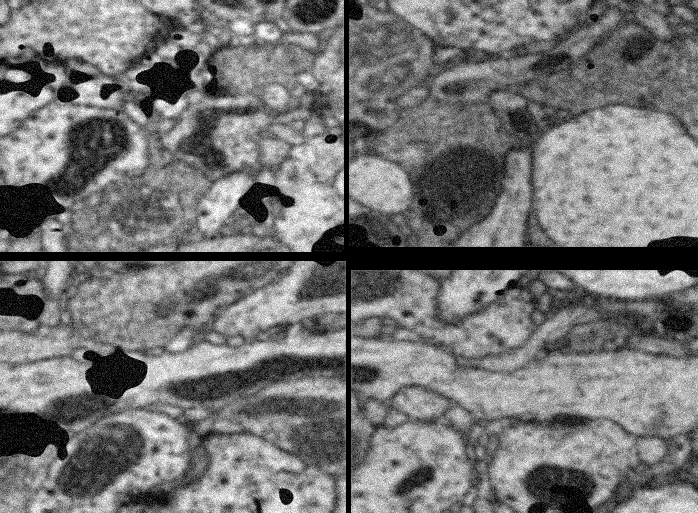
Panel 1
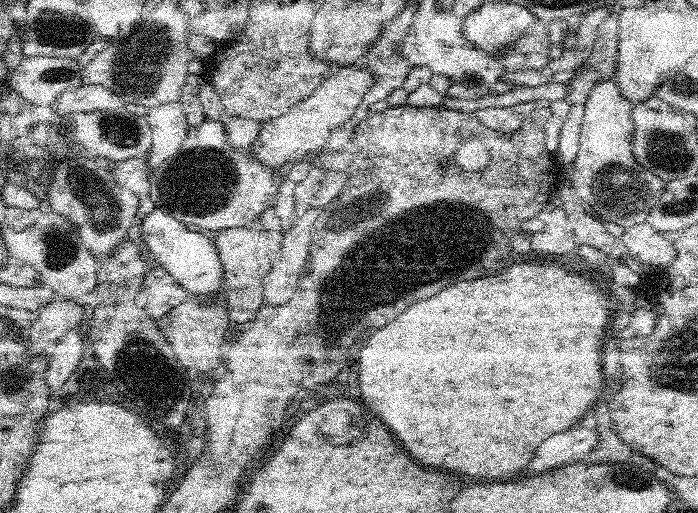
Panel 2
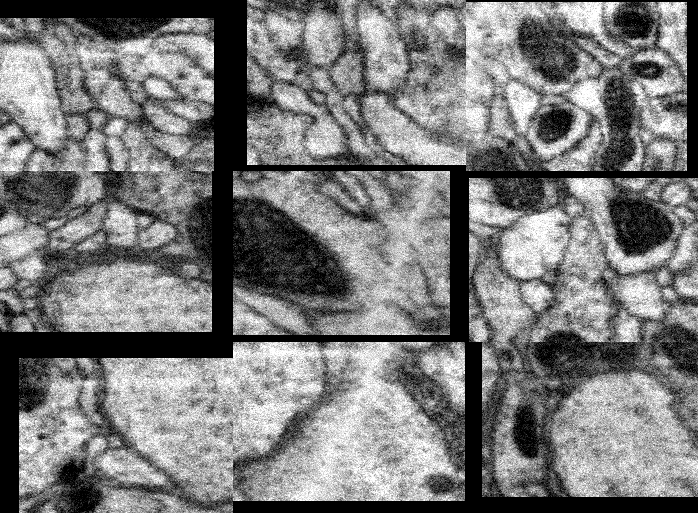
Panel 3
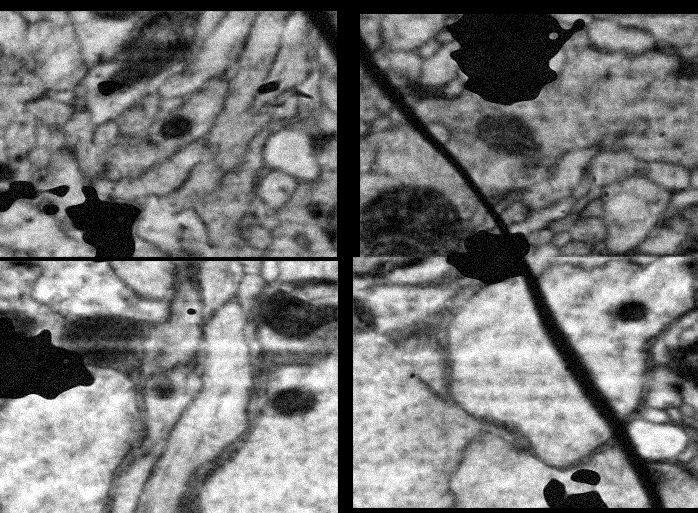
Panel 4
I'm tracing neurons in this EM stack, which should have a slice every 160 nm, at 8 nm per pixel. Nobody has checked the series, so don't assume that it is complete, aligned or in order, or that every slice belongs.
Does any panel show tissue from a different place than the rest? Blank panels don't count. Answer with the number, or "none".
1

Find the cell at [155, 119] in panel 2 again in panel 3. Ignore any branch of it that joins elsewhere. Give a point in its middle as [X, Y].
[523, 99]

